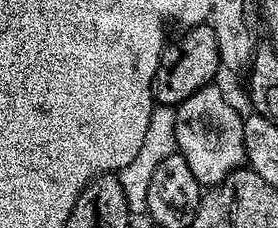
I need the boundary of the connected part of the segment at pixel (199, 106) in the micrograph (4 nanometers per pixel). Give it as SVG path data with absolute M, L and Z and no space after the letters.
M218 85L203 86L193 96L175 107L175 148L185 158L200 187L215 186L225 176L244 165L245 134L244 115L235 111L235 106L218 90Z

